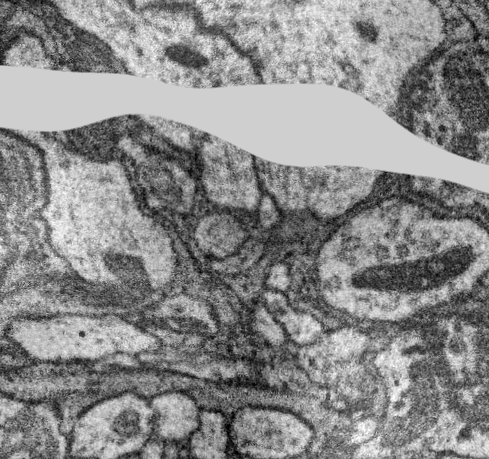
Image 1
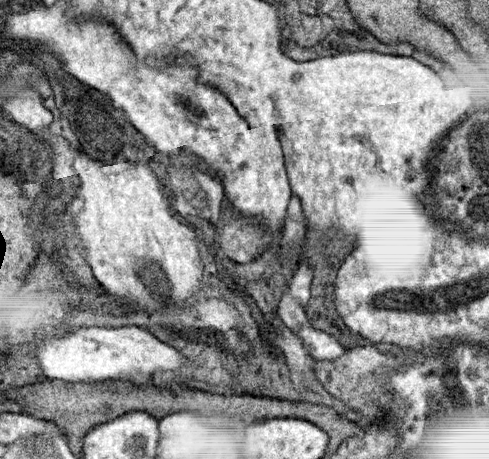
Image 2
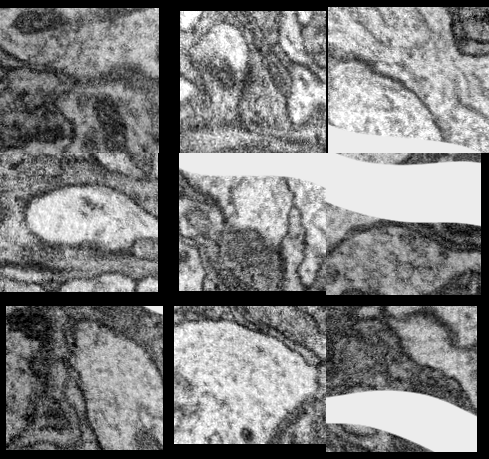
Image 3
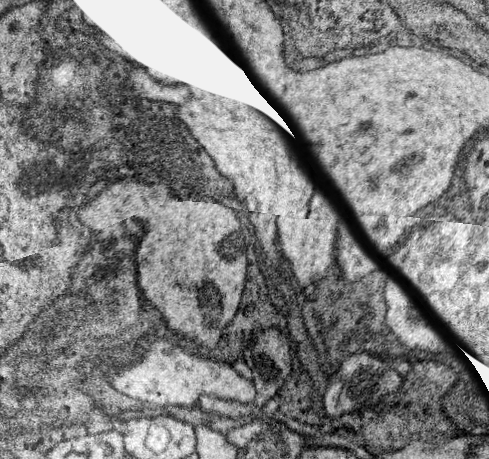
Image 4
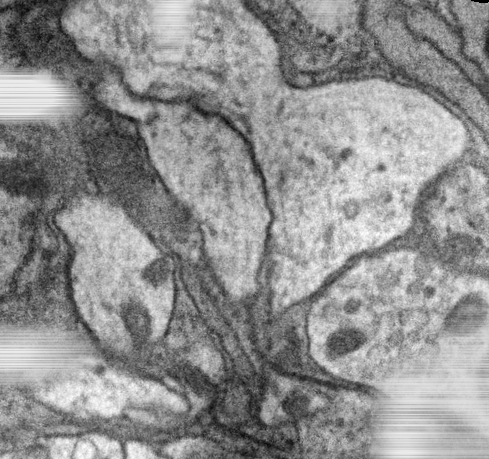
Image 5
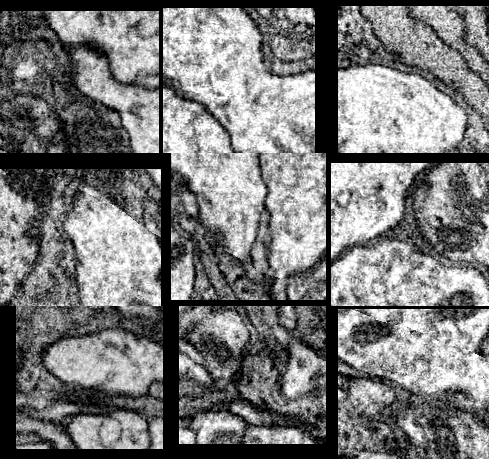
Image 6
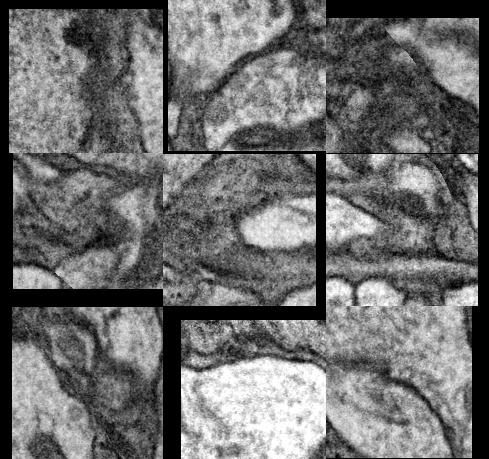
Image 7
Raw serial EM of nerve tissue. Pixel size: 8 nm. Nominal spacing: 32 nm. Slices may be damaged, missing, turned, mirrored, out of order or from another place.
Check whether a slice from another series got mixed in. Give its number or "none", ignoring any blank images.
none

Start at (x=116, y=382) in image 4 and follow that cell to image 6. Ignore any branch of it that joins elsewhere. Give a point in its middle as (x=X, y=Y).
(x=116, y=363)

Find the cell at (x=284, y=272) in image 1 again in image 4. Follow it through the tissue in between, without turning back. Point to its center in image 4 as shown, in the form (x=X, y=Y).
(x=367, y=136)

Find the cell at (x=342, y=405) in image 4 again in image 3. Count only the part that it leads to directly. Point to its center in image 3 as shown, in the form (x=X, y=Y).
(x=308, y=97)

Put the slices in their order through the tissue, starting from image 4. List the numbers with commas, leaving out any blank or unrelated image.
4, 5, 6, 3, 7, 2, 1

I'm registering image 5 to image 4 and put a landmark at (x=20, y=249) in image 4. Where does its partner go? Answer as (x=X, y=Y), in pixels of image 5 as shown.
(x=3, y=244)

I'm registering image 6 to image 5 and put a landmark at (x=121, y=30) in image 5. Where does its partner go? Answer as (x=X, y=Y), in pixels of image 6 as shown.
(x=106, y=20)

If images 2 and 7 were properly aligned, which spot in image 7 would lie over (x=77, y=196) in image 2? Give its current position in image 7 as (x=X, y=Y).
(x=125, y=71)

